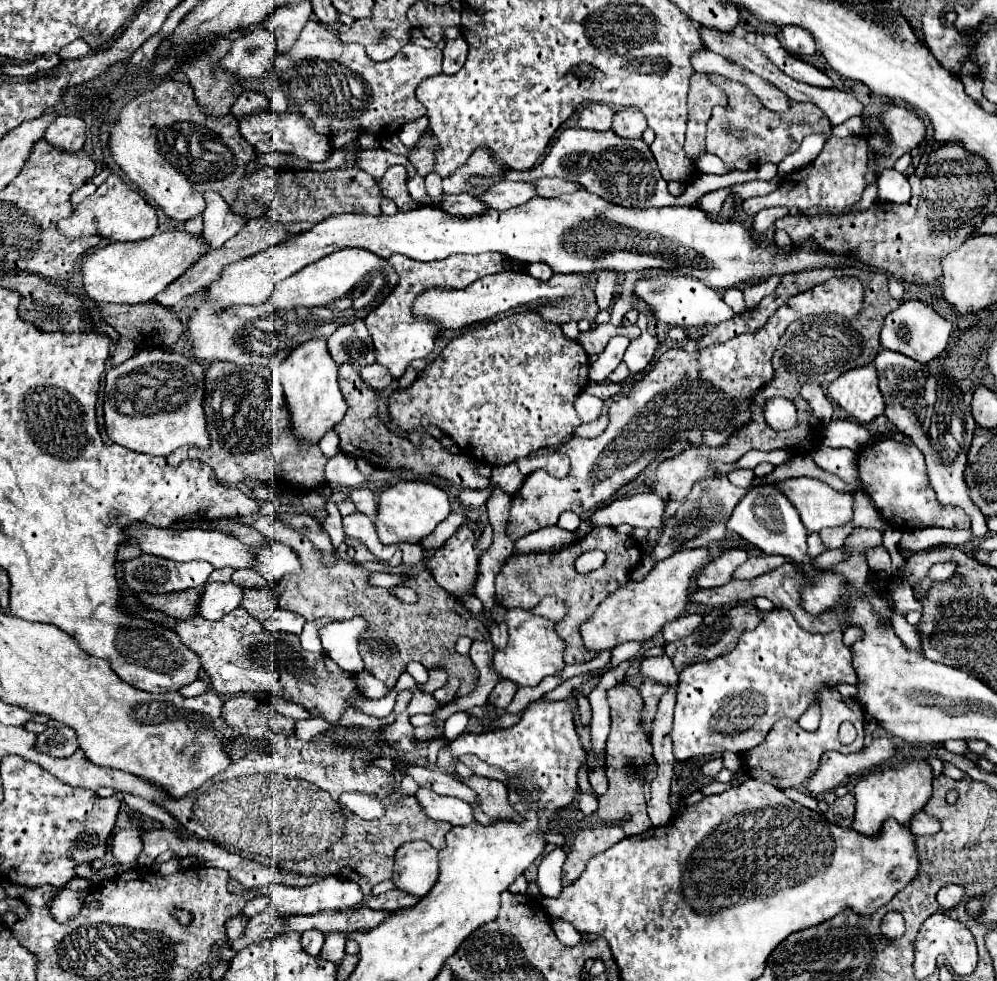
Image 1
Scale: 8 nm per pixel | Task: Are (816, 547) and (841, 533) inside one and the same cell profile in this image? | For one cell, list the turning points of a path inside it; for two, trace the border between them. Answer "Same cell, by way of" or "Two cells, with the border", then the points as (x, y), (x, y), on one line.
Two cells, with the border (819, 532), (819, 537), (821, 537), (821, 541), (823, 541), (823, 545), (825, 545), (825, 549), (827, 550)

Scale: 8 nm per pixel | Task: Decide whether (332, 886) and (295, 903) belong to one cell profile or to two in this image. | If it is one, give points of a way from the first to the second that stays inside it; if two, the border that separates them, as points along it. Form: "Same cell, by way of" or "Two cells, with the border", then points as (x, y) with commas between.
Same cell, by way of (308, 902), (301, 910)

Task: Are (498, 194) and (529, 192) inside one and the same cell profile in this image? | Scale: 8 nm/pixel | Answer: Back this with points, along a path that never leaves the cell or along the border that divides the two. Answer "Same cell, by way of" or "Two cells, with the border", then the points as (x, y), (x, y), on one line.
Same cell, by way of (499, 197)

